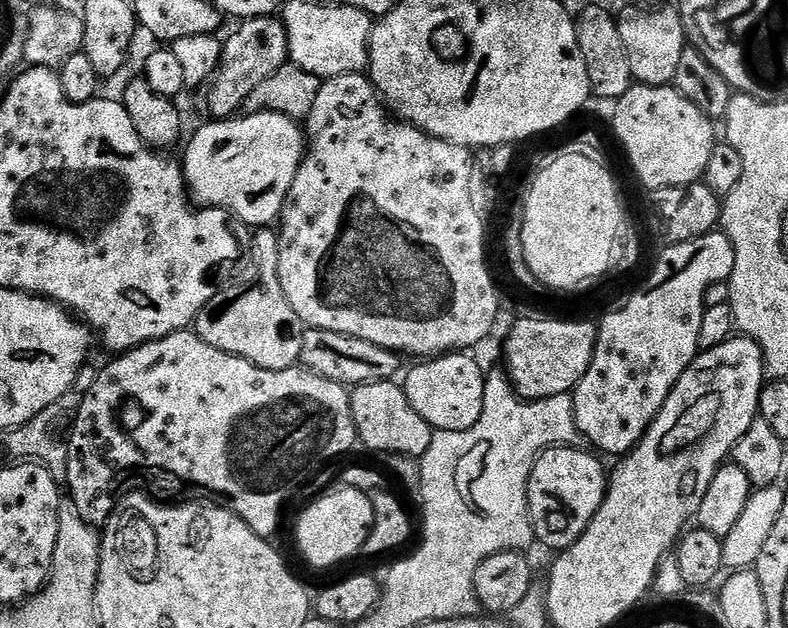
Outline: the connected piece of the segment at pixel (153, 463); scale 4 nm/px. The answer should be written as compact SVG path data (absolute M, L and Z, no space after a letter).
M185 330L175 332L161 340L151 340L140 344L129 352L119 353L103 369L96 373L94 386L83 393L78 407L74 413L74 419L70 424L70 431L66 436L68 446L68 461L66 462L66 474L68 483L66 485L67 495L76 512L90 525L102 526L110 519L118 508L118 498L131 493L133 490L143 490L147 495L160 502L176 502L181 498L203 498L213 504L219 504L221 508L230 510L254 534L265 538L272 538L276 527L280 524L280 511L288 500L288 495L315 470L319 464L340 456L352 448L352 443L357 443L356 427L352 417L352 402L347 387L330 378L322 378L318 374L308 371L303 366L287 368L286 370L262 370L257 364L246 362L234 354L226 354L222 350L214 350L195 331Z

